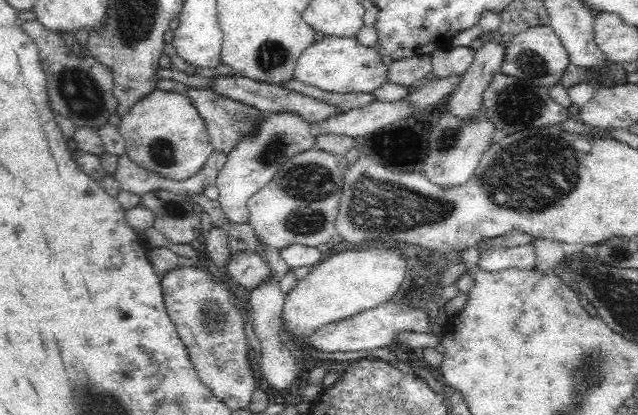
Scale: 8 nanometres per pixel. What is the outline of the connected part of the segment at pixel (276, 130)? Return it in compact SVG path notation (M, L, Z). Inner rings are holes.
M285 111L267 114L254 136L241 139L227 153L223 169L220 169L217 174L216 184L220 194L218 202L229 221L248 222L250 218L249 199L268 185L284 162L289 161L298 153L315 147L316 139L310 129L310 125L297 113Z

